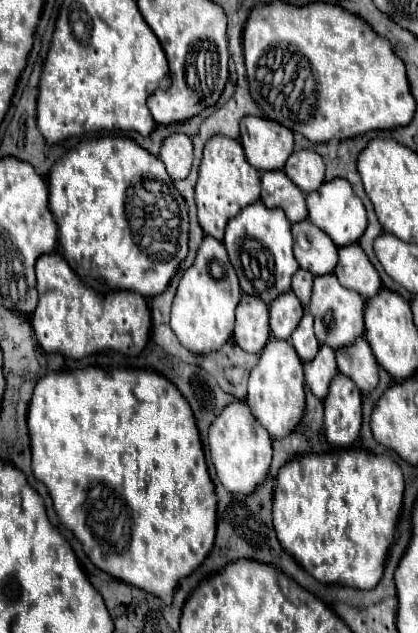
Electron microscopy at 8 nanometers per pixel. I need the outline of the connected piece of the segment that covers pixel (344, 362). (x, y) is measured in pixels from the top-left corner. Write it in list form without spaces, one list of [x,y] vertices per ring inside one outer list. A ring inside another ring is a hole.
[[[366,339],[356,341],[348,349],[338,349],[336,359],[340,373],[350,377],[364,395],[378,385],[378,363]]]

